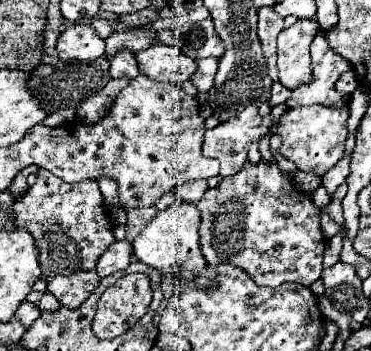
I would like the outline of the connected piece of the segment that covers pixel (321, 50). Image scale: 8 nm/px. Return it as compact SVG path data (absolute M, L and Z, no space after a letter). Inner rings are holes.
M317 34L311 44L311 59L314 80L295 88L287 106L349 106L349 94L335 90L335 83L339 79L337 76L351 68L351 62L333 52L323 34Z

